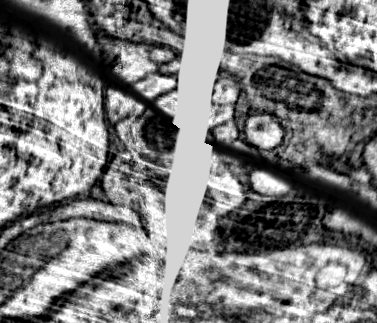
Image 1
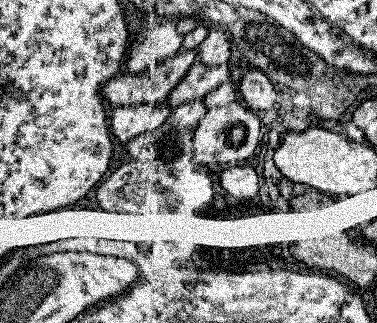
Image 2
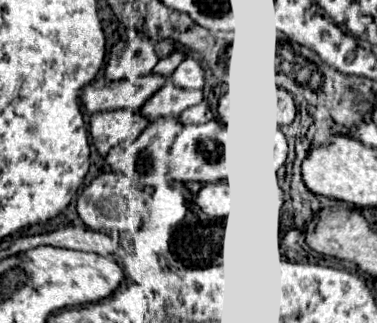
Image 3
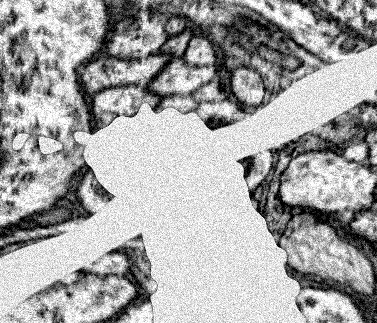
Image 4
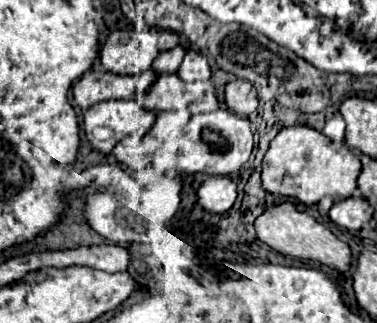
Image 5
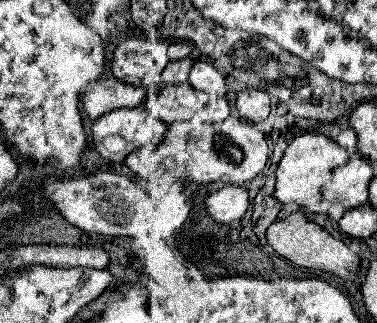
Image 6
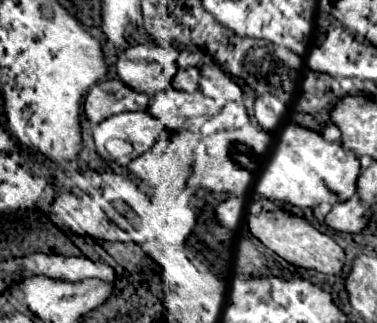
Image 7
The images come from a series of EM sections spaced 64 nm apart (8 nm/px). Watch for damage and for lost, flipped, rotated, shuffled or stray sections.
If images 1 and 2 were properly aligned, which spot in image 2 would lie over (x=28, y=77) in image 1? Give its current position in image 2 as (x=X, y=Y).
(x=16, y=102)

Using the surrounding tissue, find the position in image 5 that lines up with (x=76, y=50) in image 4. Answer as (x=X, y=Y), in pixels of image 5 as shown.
(x=73, y=66)

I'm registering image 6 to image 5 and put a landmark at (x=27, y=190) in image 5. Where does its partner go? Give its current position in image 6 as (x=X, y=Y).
(x=13, y=182)

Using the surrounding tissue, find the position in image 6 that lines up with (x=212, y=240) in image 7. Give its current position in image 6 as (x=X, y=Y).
(x=197, y=233)

